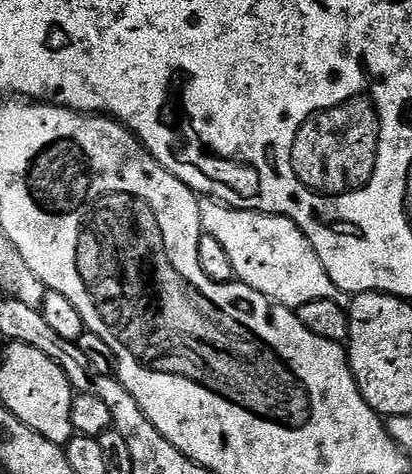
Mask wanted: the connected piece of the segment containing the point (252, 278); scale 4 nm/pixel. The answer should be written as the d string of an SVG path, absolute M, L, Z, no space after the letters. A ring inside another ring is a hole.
M210 197L200 202L199 208L203 234L216 239L221 249L225 249L238 282L249 285L249 289L257 289L257 293L280 307L298 309L301 305L309 305L309 301L322 299L333 301L333 305L350 307L352 296L333 285L329 273L325 273L325 265L321 265L321 257L317 257L305 233L301 233L291 219L284 215L226 207Z

